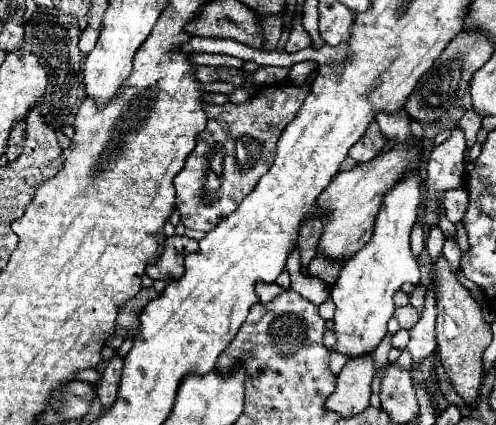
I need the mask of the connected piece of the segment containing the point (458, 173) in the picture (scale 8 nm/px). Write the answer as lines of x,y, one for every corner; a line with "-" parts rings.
453,127
451,137
443,145
435,145
429,161
427,161
427,177
423,185
427,187
427,195
421,203
423,209
423,225
435,227
443,209
443,195
447,189
457,189
465,181
465,137
459,127

